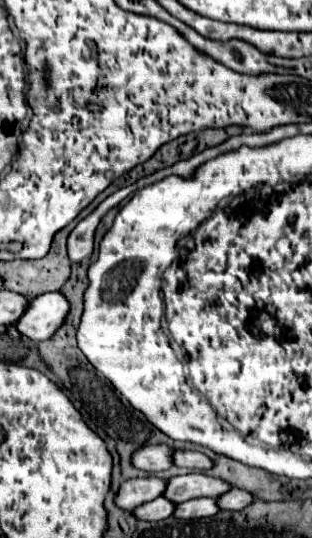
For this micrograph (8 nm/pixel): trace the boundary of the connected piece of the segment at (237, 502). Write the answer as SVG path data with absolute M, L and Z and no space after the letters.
M229 489L227 493L223 493L223 495L219 495L217 497L217 505L219 505L219 509L243 509L243 507L247 507L249 503L253 503L255 499L253 499L253 495L251 493L247 493L247 491L243 491L243 489Z

